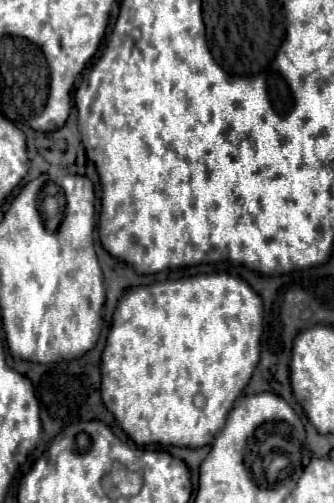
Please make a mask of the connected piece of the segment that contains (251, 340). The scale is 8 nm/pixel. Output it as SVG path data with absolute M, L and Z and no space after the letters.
M213 273L213 275L199 275L187 277L177 281L163 281L147 286L138 286L127 290L127 295L121 299L119 311L115 315L113 329L107 337L107 347L101 355L101 397L105 407L115 415L123 431L137 443L137 445L175 445L175 447L203 447L213 441L213 437L223 429L227 413L231 411L235 399L243 393L245 385L249 383L257 363L259 363L259 341L263 333L263 303L261 297L249 287L247 281L227 275L227 273Z

